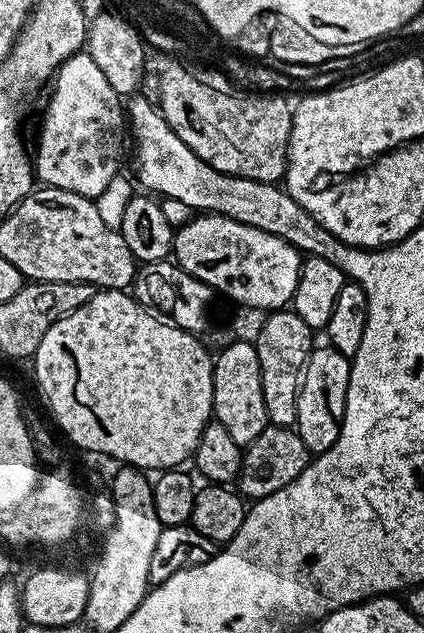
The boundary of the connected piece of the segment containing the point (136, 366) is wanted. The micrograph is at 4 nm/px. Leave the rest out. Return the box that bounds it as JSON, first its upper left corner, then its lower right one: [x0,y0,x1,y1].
[33,289,213,471]

